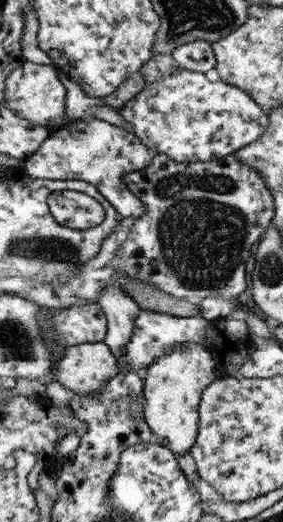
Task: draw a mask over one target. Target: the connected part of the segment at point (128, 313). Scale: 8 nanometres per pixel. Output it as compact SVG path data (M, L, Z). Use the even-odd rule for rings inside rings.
M106 287L97 303L110 318L110 331L104 342L113 350L113 355L122 357L126 343L130 342L134 321L140 315L140 308L126 292L119 287Z

